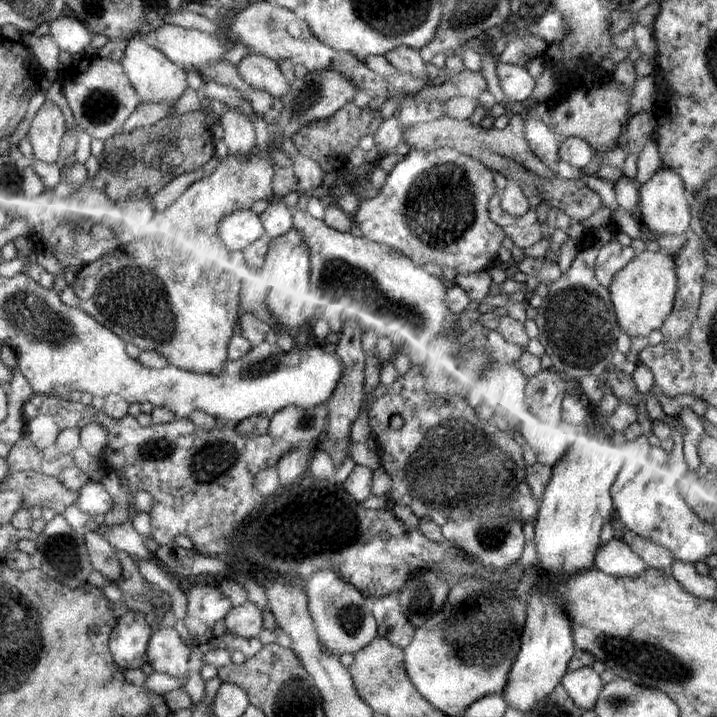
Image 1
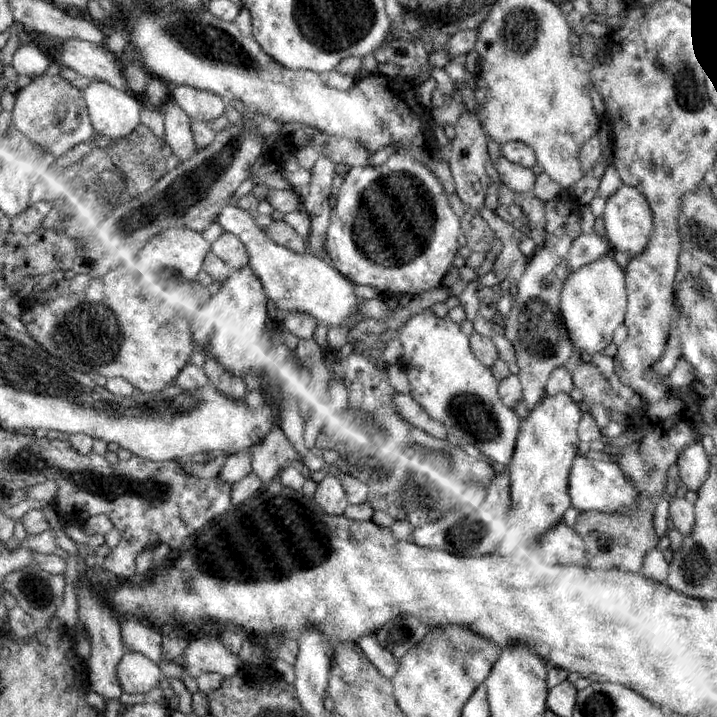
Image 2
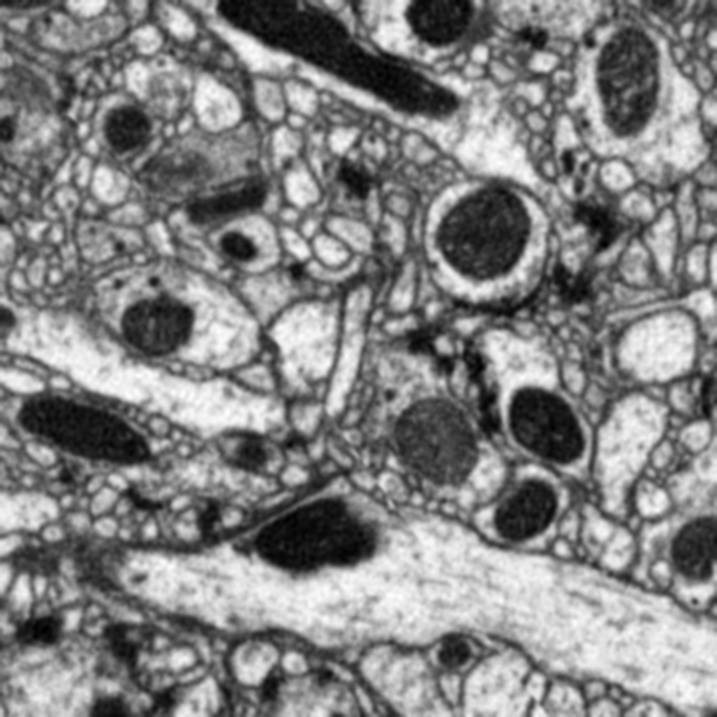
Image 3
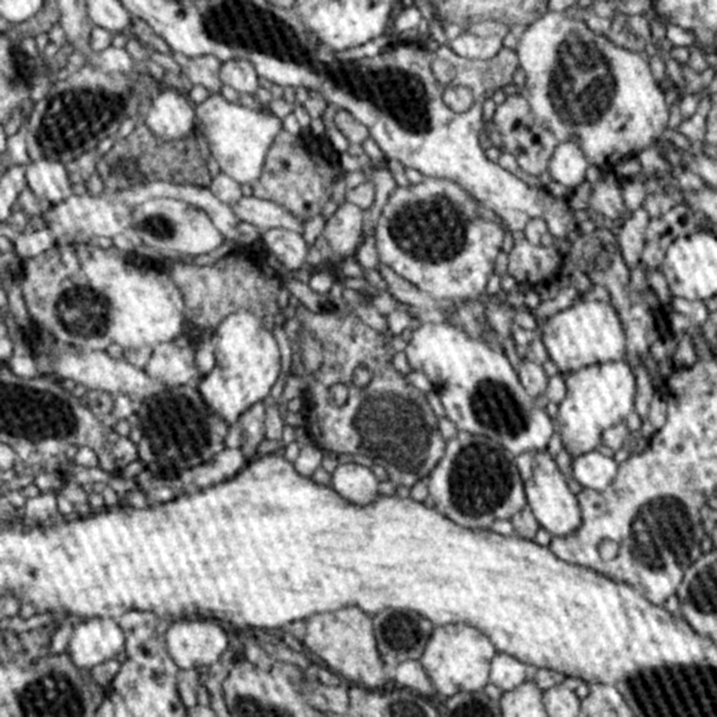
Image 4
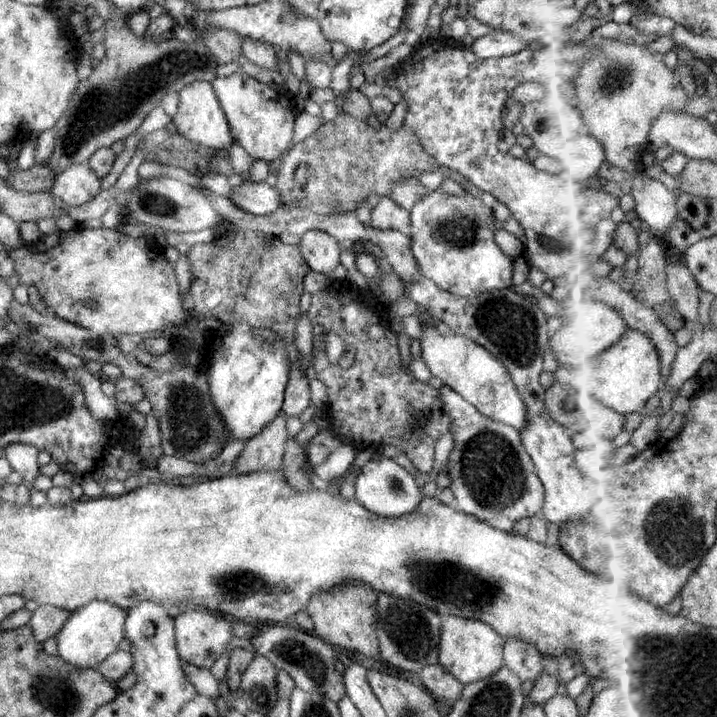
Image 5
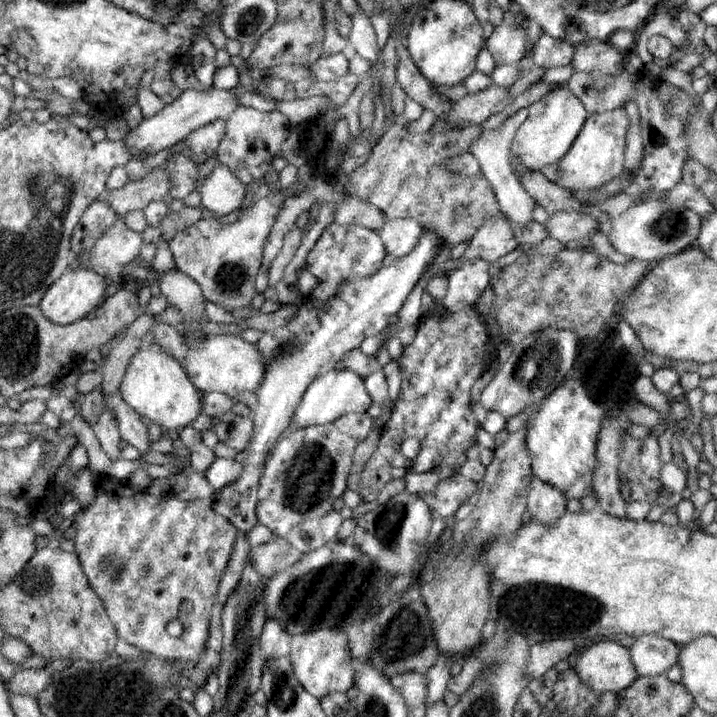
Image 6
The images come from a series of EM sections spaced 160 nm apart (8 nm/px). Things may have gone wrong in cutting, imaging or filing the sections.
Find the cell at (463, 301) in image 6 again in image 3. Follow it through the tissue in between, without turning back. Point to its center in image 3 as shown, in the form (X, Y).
(330, 251)

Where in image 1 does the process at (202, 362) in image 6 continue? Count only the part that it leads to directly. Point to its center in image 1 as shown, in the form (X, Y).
(643, 294)

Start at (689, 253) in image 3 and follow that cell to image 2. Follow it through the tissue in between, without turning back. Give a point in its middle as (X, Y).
(587, 247)

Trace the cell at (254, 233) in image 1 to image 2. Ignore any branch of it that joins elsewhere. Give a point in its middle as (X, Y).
(175, 256)

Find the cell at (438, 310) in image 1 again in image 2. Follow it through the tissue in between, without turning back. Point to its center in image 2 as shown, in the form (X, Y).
(303, 283)

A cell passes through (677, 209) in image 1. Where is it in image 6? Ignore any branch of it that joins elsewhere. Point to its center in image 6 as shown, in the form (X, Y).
(76, 294)

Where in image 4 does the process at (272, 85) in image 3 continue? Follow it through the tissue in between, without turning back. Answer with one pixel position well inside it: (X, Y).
(203, 70)

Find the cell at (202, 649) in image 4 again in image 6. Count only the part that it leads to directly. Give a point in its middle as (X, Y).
(604, 669)

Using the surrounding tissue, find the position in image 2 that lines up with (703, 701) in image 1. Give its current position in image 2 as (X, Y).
(689, 699)

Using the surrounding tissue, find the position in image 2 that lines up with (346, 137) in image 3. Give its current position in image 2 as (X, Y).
(243, 143)

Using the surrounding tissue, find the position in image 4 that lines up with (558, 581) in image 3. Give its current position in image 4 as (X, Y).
(519, 565)

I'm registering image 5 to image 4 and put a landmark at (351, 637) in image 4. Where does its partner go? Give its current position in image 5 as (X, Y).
(365, 631)

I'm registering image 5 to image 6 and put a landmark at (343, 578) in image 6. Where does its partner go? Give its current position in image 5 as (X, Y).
(448, 559)

